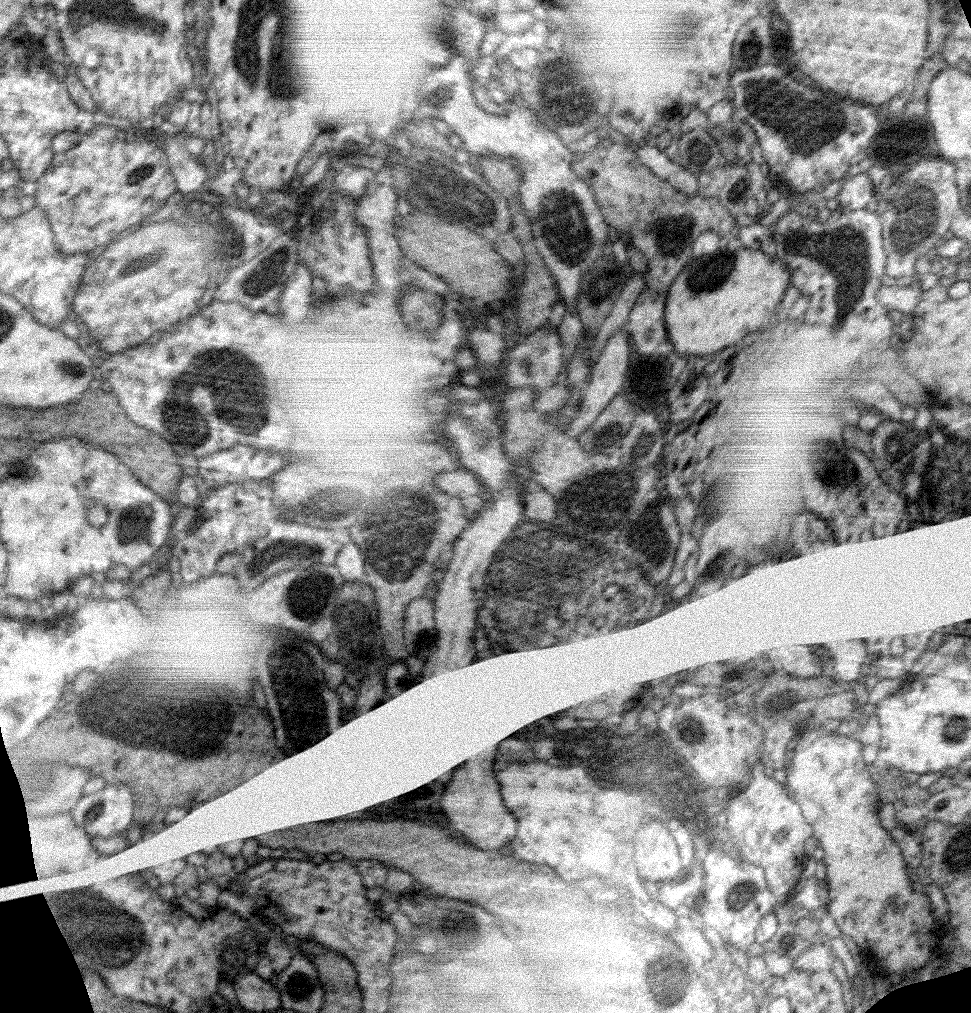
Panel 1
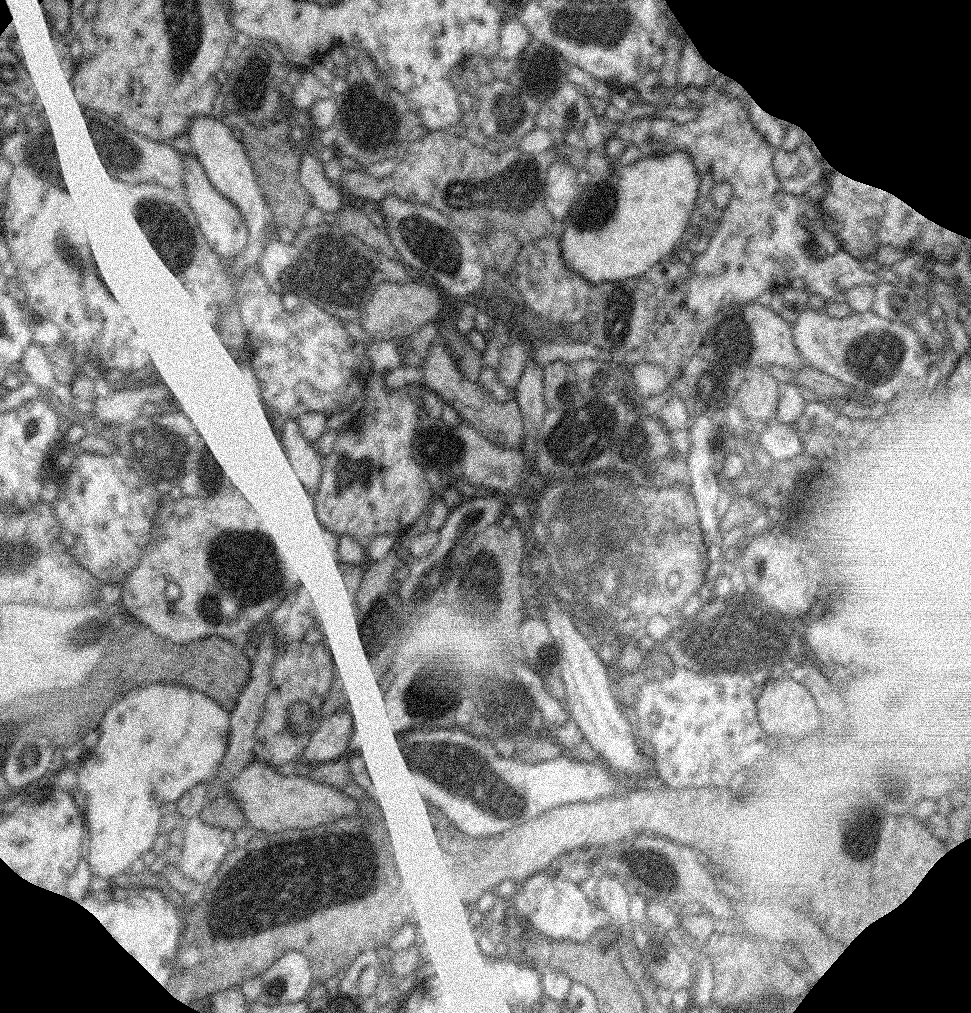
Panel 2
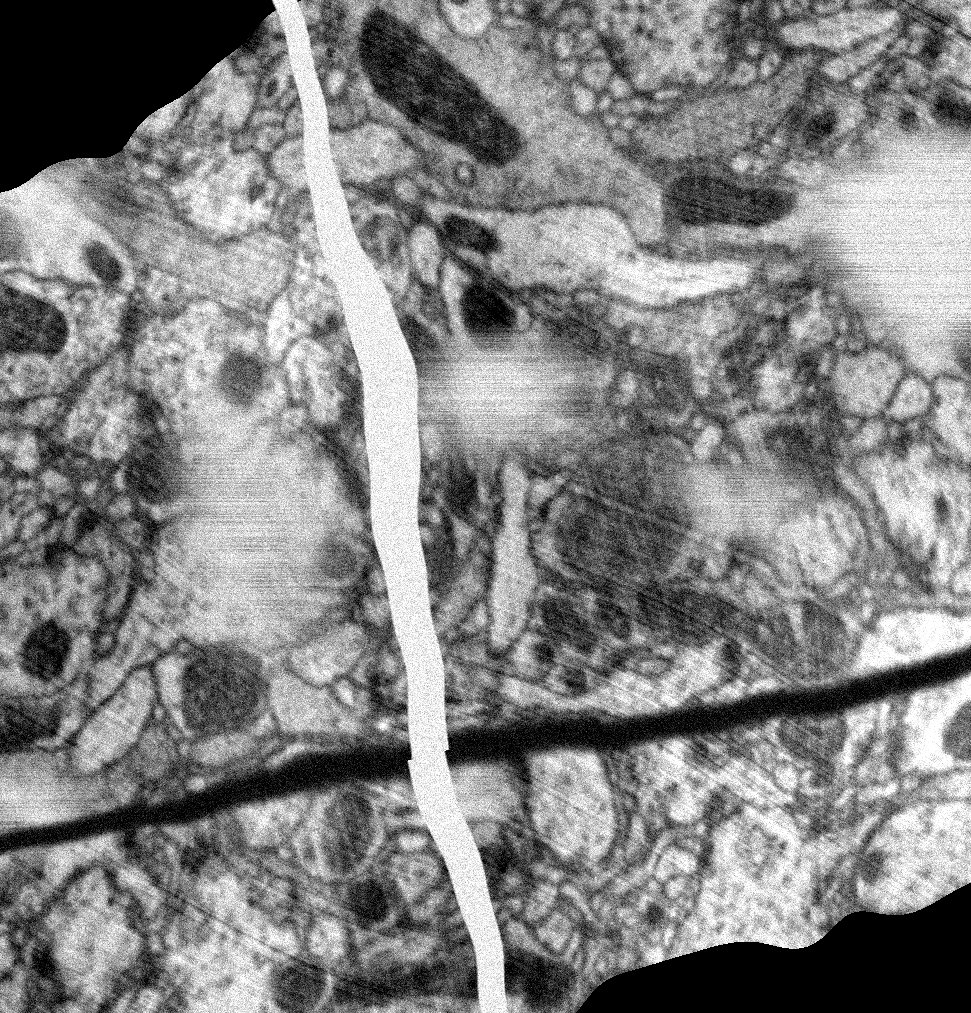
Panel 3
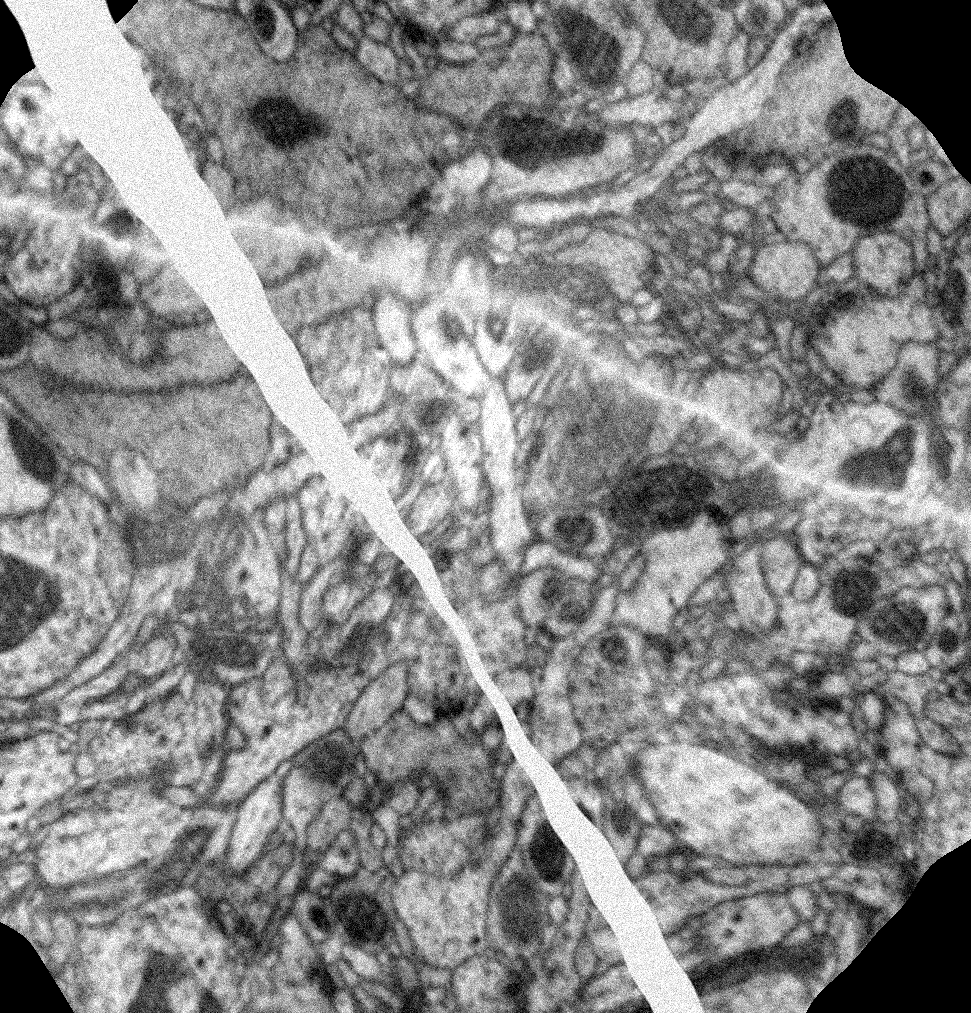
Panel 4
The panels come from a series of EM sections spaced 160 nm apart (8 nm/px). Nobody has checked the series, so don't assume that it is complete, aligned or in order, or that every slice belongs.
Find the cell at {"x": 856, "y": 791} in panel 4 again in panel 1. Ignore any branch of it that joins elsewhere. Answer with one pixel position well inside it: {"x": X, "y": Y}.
{"x": 901, "y": 298}

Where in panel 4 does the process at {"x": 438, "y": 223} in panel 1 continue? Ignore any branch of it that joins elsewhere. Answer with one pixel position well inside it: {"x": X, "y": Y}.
{"x": 399, "y": 745}

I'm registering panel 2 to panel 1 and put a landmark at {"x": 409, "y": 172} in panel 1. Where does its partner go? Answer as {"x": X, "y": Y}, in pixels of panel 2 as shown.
{"x": 321, "y": 271}

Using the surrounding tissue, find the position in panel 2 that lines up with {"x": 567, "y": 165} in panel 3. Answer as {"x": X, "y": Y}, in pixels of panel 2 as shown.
{"x": 451, "y": 855}

